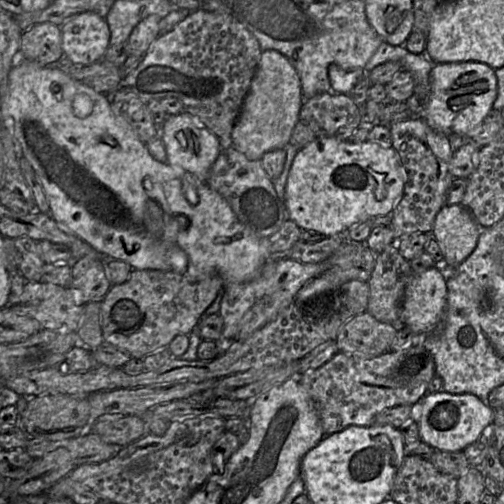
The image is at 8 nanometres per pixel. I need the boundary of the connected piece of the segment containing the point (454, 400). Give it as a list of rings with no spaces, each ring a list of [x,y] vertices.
[[[427,393],[413,405],[412,419],[419,426],[422,442],[436,450],[458,452],[475,442],[492,423],[493,408],[473,394]]]

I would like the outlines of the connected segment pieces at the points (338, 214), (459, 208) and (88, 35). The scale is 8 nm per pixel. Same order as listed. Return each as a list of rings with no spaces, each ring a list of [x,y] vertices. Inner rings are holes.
[[[323,137],[295,155],[286,181],[284,207],[287,218],[301,230],[314,230],[325,237],[342,235],[360,222],[390,213],[403,189],[404,171],[392,147]]]
[[[460,204],[444,205],[437,213],[432,234],[443,253],[439,262],[444,267],[458,267],[475,249],[480,233],[480,226],[471,213]]]
[[[95,12],[70,16],[60,30],[63,56],[75,65],[85,66],[100,61],[110,45],[106,19]]]

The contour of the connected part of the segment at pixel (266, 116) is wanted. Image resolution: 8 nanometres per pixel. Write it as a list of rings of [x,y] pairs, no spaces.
[[[262,51],[249,91],[230,134],[232,146],[249,160],[260,160],[269,151],[285,149],[302,104],[300,79],[290,61],[278,51]]]

